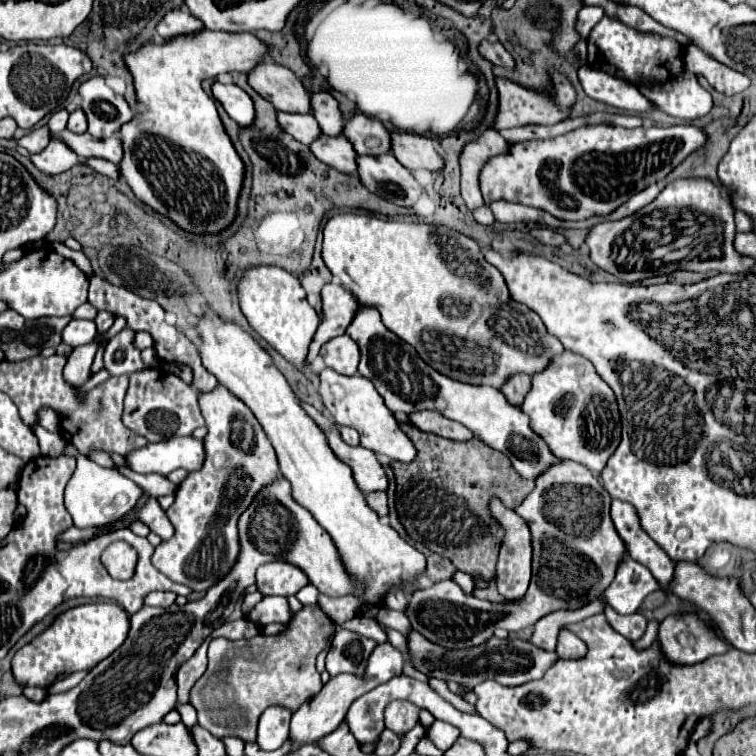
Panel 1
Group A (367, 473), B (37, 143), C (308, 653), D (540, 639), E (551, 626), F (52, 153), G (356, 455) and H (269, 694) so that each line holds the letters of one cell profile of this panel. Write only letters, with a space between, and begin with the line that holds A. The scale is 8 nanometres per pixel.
A G
B
C H
D E
F

